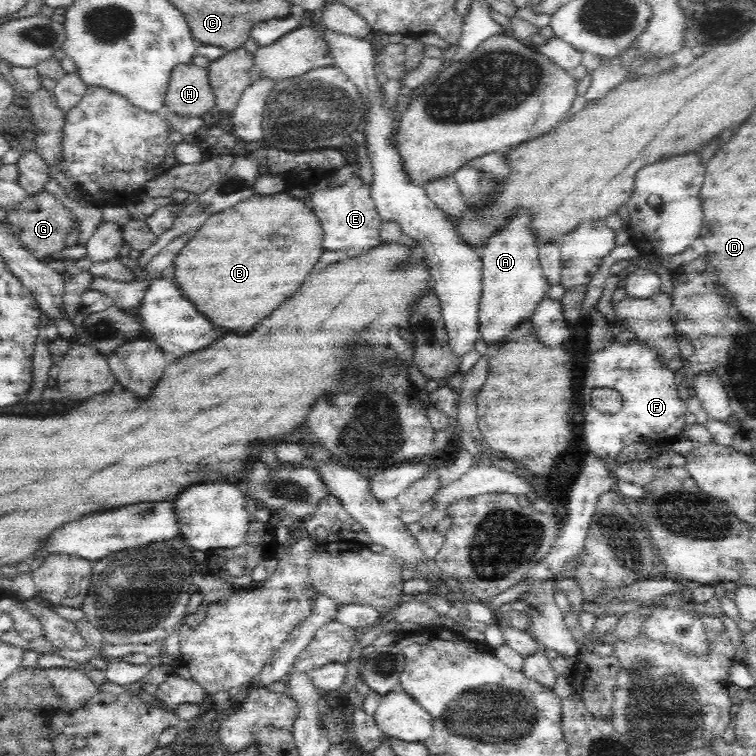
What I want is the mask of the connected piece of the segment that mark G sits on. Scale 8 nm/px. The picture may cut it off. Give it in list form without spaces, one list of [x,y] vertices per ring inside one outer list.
[[[47,192],[34,197],[27,197],[16,210],[9,210],[8,218],[3,221],[3,224],[12,224],[17,228],[24,246],[30,250],[32,255],[42,261],[44,258],[50,259],[48,255],[51,252],[59,252],[64,249],[63,240],[66,238],[66,234],[70,232],[70,228],[74,226],[76,219],[74,213],[62,206],[52,194]]]

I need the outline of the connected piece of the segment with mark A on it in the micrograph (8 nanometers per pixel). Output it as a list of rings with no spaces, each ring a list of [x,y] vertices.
[[[518,216],[486,244],[482,264],[482,294],[477,314],[479,338],[486,346],[494,346],[511,339],[512,332],[531,318],[550,290],[539,263],[534,236],[528,228],[528,216]]]

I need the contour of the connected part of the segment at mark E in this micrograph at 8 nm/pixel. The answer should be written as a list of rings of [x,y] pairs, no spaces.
[[[350,175],[342,186],[311,195],[309,205],[322,224],[326,250],[344,250],[348,256],[356,256],[380,244],[380,228],[385,221],[374,203],[371,184],[366,184],[362,177]]]

